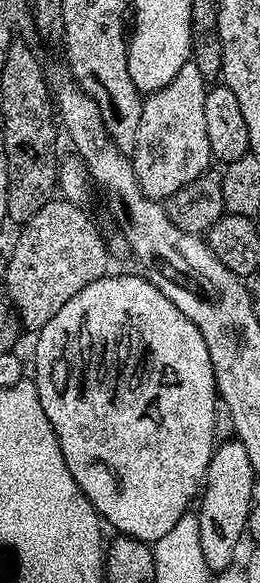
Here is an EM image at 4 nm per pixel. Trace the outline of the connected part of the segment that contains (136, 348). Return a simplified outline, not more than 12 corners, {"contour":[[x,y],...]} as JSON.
{"contour":[[143,277],[42,328],[66,468],[155,544],[202,489],[218,395]]}

